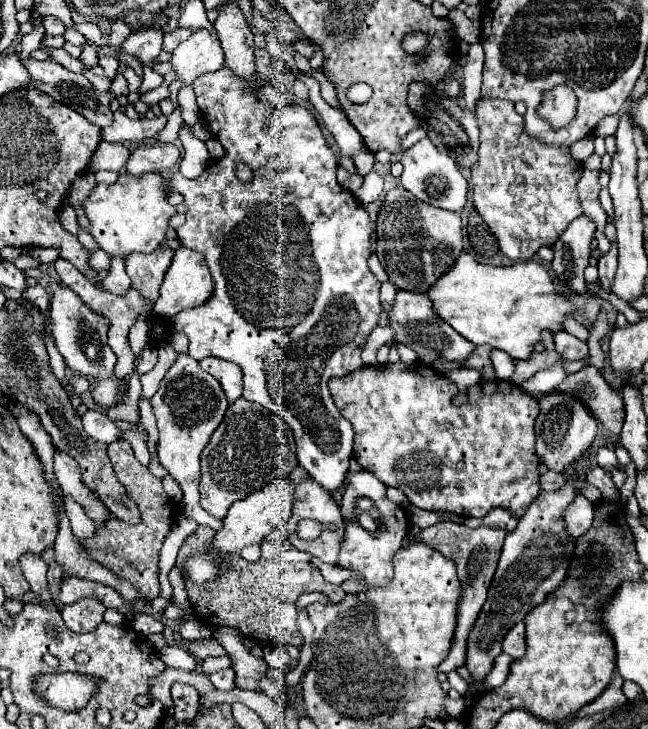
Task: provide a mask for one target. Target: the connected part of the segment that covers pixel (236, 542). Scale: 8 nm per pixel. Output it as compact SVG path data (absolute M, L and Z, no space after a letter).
M280 477L262 489L250 493L246 499L236 501L226 519L224 519L224 529L216 533L214 537L214 549L218 549L224 555L238 553L242 547L260 543L270 531L274 531L280 525L286 525L292 517L292 501L294 501L294 481L290 477Z

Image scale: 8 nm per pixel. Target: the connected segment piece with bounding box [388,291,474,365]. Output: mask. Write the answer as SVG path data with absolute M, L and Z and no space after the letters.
M398 291L394 305L388 313L388 321L390 321L390 327L394 329L394 345L400 343L414 349L420 361L428 365L438 357L444 357L448 361L464 361L464 357L468 357L468 353L474 351L472 343L468 343L466 339L460 339L460 335L456 335L456 331L452 331L452 327L448 327L448 323L444 323L438 317L438 313L432 309L432 301L428 299L428 295Z

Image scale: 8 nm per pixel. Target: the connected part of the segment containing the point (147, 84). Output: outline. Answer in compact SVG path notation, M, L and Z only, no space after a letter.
M148 65L143 66L143 79L142 84L139 89L140 94L143 94L149 90L152 90L157 87L158 77L159 77L159 86L164 81L164 77L158 73L156 73L152 67Z

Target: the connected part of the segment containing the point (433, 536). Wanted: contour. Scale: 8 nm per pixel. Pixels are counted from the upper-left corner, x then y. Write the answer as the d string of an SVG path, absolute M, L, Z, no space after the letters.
M440 521L440 523L424 529L418 535L418 541L424 541L430 547L436 547L448 559L454 559L454 563L458 567L458 577L460 577L462 587L464 587L464 597L462 597L460 607L458 607L456 637L454 637L454 643L452 643L452 649L450 649L448 657L438 667L444 673L450 673L450 671L458 669L460 665L464 665L466 639L468 639L468 633L470 633L470 629L472 629L472 625L474 625L484 601L486 601L486 593L488 593L488 587L492 583L492 577L494 577L494 571L496 571L496 565L498 565L498 559L500 559L500 551L502 551L502 543L504 543L506 533L508 531L500 529L500 527L470 529L466 525L458 525L458 523L452 523L452 521Z

